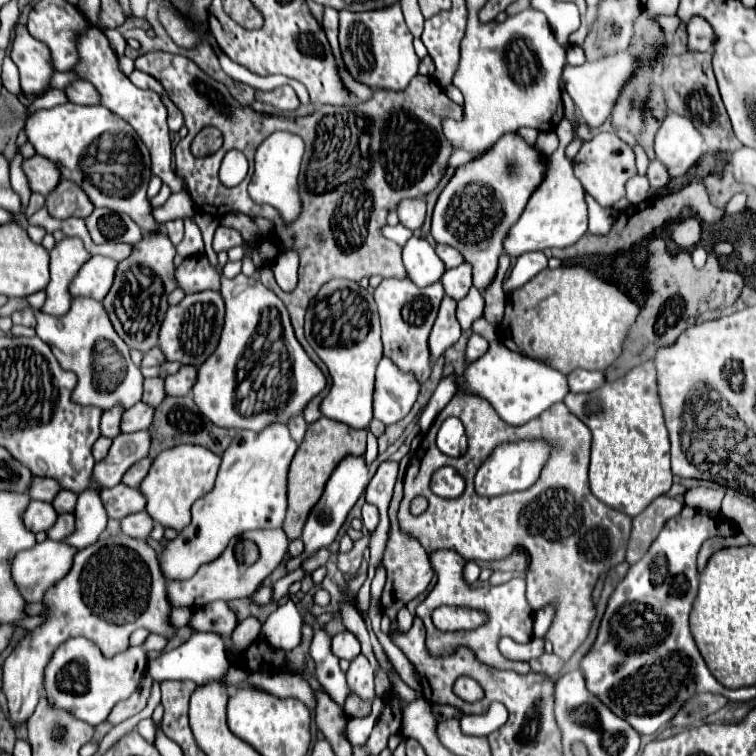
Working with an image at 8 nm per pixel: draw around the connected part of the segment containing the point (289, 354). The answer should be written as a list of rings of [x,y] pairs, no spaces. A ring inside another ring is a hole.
[[[237,275],[235,279],[221,277],[221,295],[227,307],[225,327],[217,349],[199,367],[193,401],[217,427],[251,429],[259,433],[259,429],[271,423],[287,425],[327,387],[323,371],[309,359],[297,341],[283,301],[257,279],[245,275]],[[265,311],[267,333],[261,331]]]

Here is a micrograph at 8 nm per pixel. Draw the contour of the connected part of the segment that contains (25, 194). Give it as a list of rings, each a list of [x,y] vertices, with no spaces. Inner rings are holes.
[[[17,151],[13,161],[11,161],[11,187],[21,195],[23,199],[23,205],[27,207],[29,203],[29,195],[31,195],[31,189],[27,185],[27,175],[23,173],[23,155]]]

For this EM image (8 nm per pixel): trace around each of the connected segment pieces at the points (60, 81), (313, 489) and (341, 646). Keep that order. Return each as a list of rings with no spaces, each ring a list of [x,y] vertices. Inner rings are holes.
[[[63,71],[63,73],[55,73],[53,75],[55,79],[53,79],[53,87],[57,87],[57,89],[65,89],[71,81],[75,81],[75,79],[81,79],[75,71]]]
[[[321,417],[319,421],[311,423],[307,427],[305,439],[299,445],[293,463],[289,467],[289,509],[287,509],[287,517],[283,523],[283,531],[287,533],[289,539],[297,539],[301,537],[303,525],[309,517],[309,511],[315,507],[315,503],[321,499],[323,489],[327,479],[331,477],[331,473],[335,471],[335,467],[341,463],[341,459],[345,459],[347,455],[363,455],[365,453],[365,445],[367,445],[367,431],[365,429],[353,429],[345,423]]]
[[[349,631],[335,635],[331,641],[331,649],[339,659],[347,659],[347,661],[351,661],[353,657],[357,657],[361,653],[361,645],[359,645],[357,637]]]

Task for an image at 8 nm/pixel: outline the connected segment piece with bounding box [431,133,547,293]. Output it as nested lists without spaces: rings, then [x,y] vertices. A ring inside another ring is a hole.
[[[517,133],[503,135],[483,157],[457,167],[453,179],[441,191],[435,211],[431,235],[439,245],[451,245],[463,253],[473,265],[473,285],[483,293],[495,279],[499,257],[503,253],[503,237],[523,213],[531,193],[543,181],[547,171],[539,151],[527,145]]]

